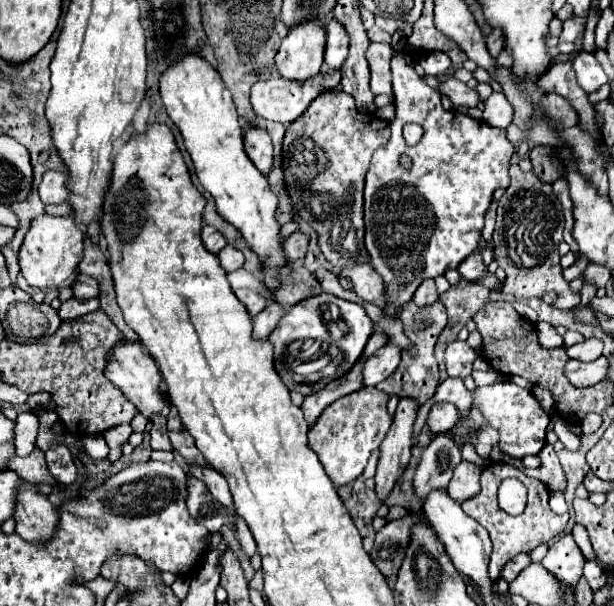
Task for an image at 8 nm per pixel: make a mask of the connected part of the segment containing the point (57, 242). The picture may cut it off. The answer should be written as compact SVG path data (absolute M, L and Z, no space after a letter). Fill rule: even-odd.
M44 213L44 217L36 217L18 253L18 265L24 279L30 285L40 287L40 289L60 287L76 271L82 259L82 243L84 243L84 233L80 231L80 227L74 223L70 215L52 217Z

